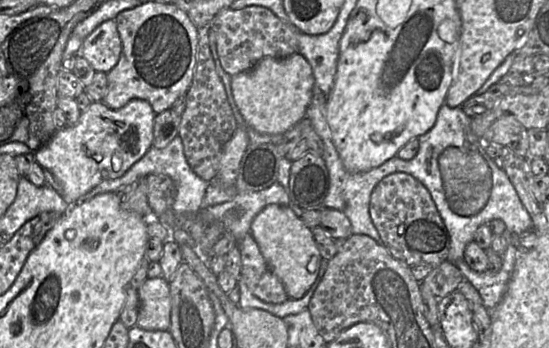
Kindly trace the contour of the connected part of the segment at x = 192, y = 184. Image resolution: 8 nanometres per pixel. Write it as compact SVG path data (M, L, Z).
M179 134L170 142L170 144L162 149L154 146L120 178L113 180L103 180L95 188L85 194L78 202L90 200L96 195L107 192L122 191L123 188L129 186L141 177L147 177L150 174L165 174L170 176L177 185L177 195L173 205L173 211L178 214L196 214L201 209L201 204L209 182L199 177L190 167L184 154L182 139Z

